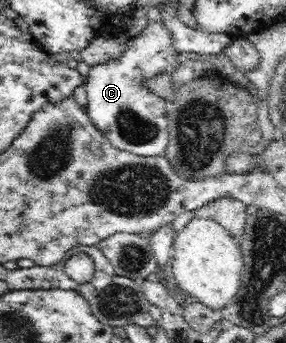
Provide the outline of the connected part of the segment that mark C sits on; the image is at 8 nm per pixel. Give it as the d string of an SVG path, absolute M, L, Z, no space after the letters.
M148 20L138 36L127 39L122 54L88 69L85 83L87 114L116 148L143 157L164 154L169 145L165 99L150 90L150 81L158 75L173 73L181 58L182 53L176 49L170 29L162 21Z

